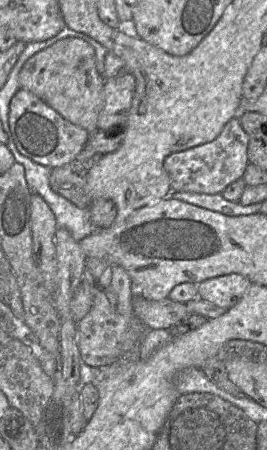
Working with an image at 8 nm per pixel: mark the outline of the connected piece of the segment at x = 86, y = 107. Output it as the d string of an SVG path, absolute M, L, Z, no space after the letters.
M66 37L32 55L19 72L19 87L39 97L69 122L89 133L97 130L104 103L104 78L96 68L95 51L86 41Z

